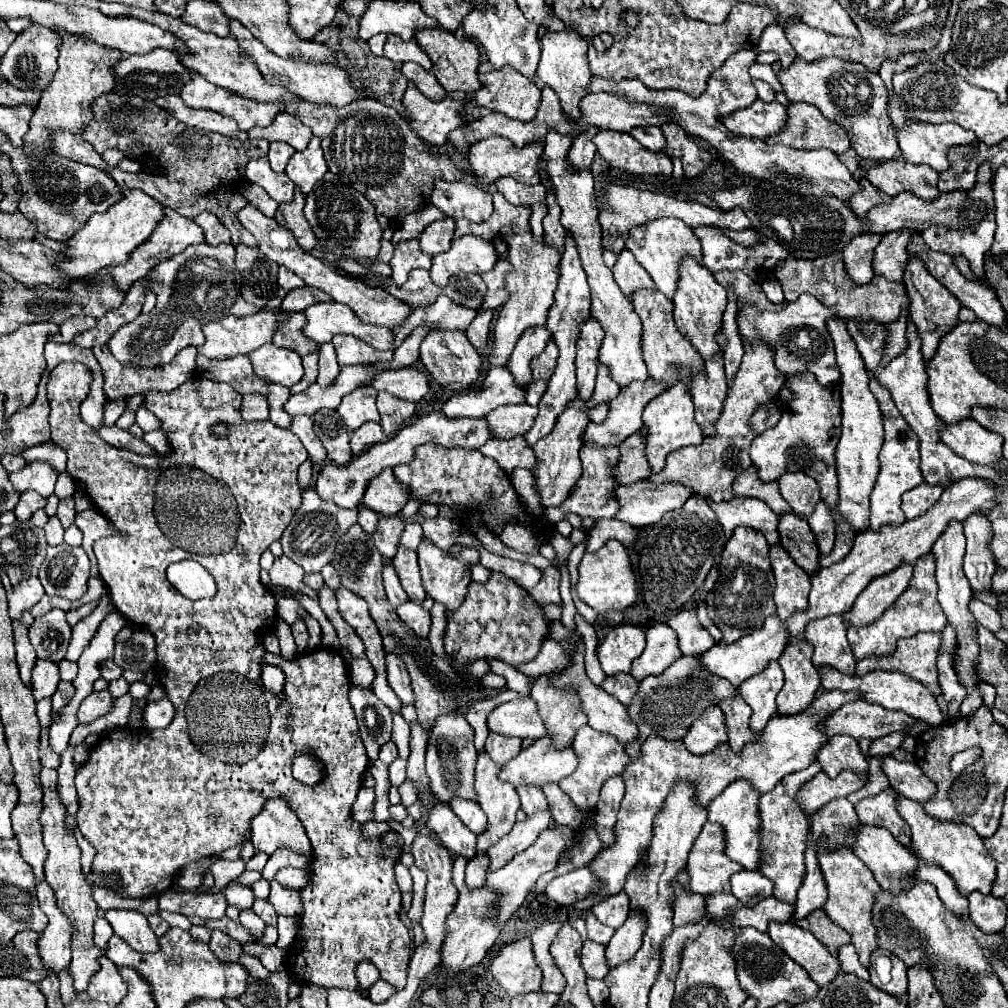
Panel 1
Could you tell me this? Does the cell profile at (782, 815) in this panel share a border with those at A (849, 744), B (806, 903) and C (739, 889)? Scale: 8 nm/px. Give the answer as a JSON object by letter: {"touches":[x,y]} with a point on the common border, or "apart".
{"A":{"touches":[818,763]},"B":{"touches":[804,873]},"C":{"touches":[767,878]}}

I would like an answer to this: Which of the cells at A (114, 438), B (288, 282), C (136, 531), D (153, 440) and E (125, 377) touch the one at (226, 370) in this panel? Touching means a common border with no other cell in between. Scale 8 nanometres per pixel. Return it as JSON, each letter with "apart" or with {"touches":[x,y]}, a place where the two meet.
{"A":"apart","B":"apart","C":{"touches":[221,381]},"D":"apart","E":{"touches":[196,364]}}

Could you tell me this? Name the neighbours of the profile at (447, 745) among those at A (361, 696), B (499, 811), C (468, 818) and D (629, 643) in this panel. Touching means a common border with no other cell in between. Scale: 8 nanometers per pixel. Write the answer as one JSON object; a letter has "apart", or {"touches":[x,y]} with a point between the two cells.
{"A":"apart","B":{"touches":[474,778]},"C":{"touches":[461,797]},"D":"apart"}

